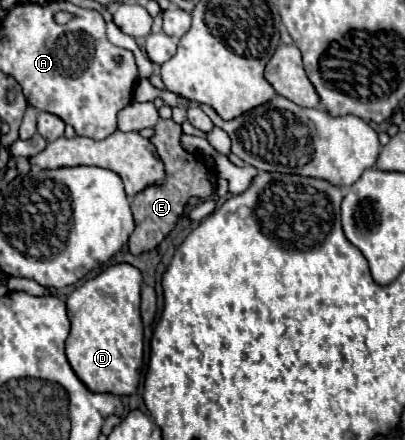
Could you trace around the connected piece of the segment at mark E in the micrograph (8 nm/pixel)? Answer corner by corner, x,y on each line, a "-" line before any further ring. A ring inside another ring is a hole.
160,119
156,123
154,131
156,131
156,135
152,137
152,143
156,145
158,155
166,165
166,183
160,187
148,187
148,189
140,191
136,197
132,197
132,213
134,213
134,221
136,221
136,229
128,241
132,255
140,255
144,251
156,249
170,235
170,231
176,227
176,223
184,217
184,209
192,197
208,199
214,193
214,173
206,167
206,163
202,159
198,159
196,155
192,159
192,153
182,149
180,125
174,123
172,119

